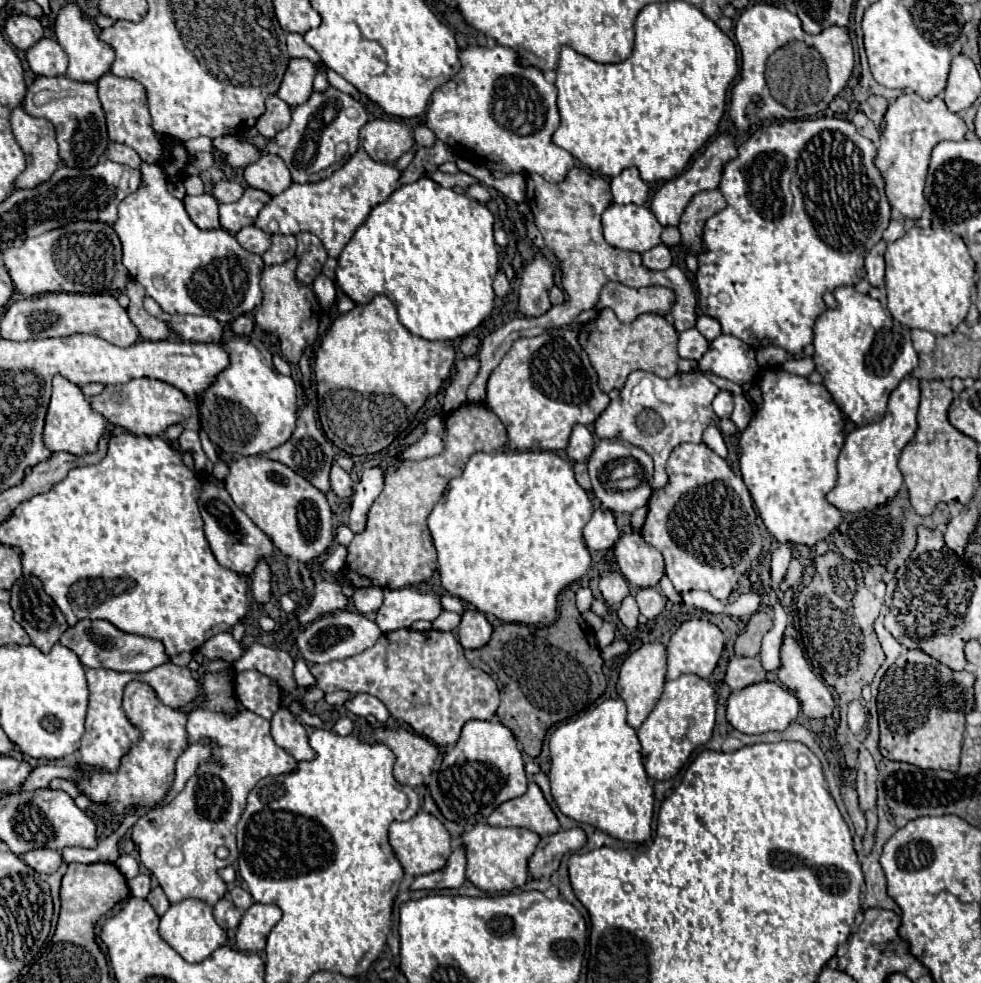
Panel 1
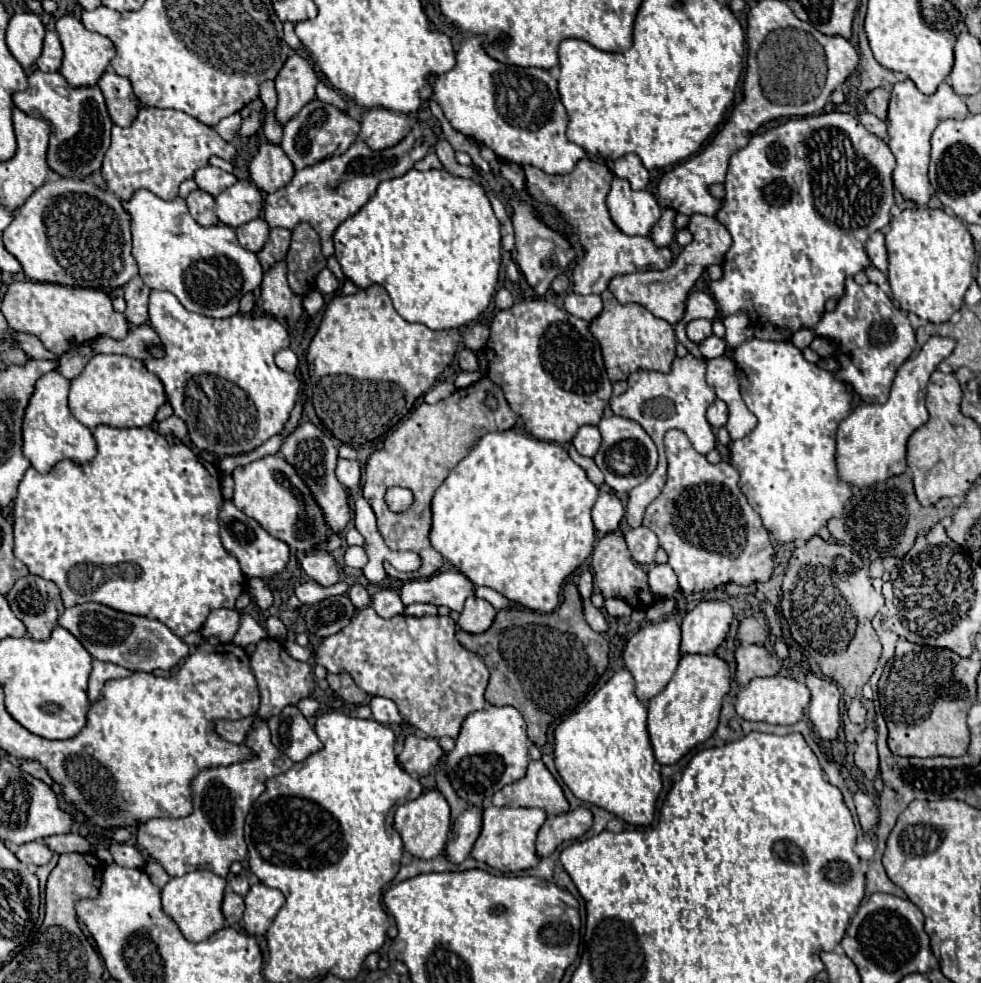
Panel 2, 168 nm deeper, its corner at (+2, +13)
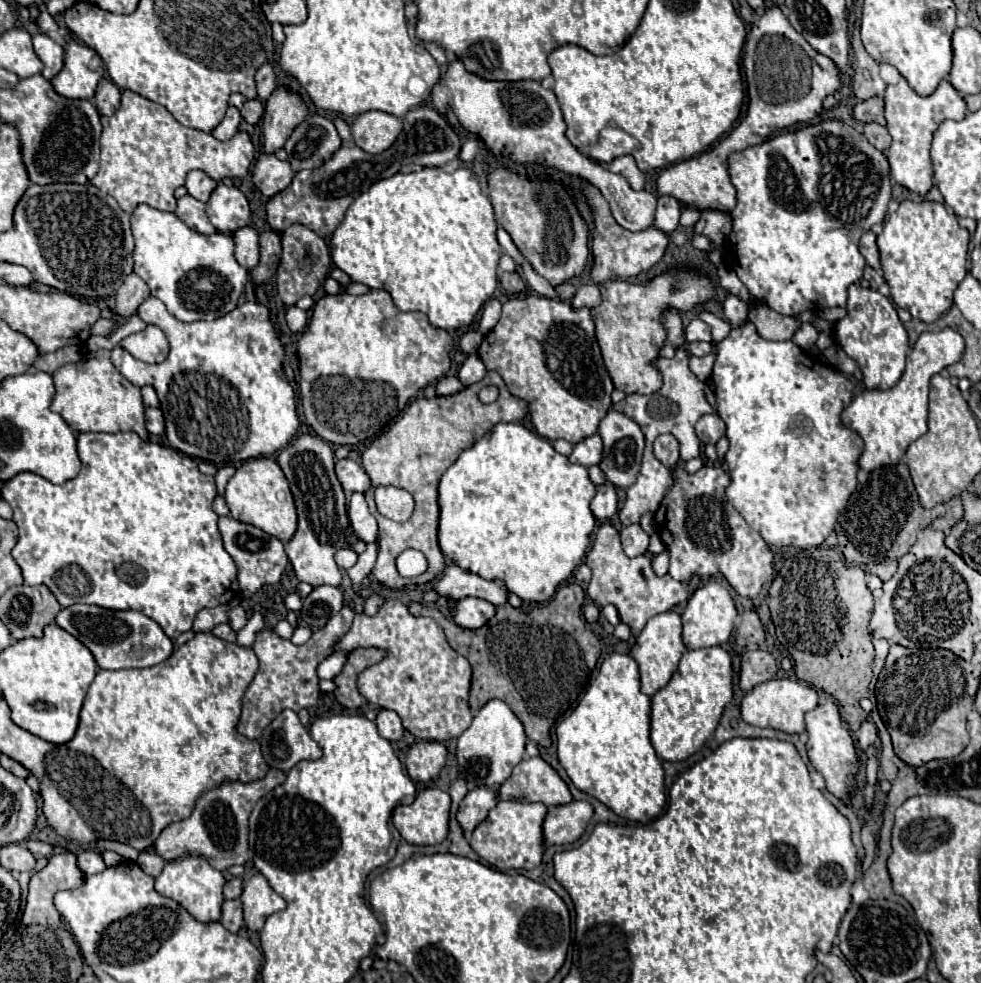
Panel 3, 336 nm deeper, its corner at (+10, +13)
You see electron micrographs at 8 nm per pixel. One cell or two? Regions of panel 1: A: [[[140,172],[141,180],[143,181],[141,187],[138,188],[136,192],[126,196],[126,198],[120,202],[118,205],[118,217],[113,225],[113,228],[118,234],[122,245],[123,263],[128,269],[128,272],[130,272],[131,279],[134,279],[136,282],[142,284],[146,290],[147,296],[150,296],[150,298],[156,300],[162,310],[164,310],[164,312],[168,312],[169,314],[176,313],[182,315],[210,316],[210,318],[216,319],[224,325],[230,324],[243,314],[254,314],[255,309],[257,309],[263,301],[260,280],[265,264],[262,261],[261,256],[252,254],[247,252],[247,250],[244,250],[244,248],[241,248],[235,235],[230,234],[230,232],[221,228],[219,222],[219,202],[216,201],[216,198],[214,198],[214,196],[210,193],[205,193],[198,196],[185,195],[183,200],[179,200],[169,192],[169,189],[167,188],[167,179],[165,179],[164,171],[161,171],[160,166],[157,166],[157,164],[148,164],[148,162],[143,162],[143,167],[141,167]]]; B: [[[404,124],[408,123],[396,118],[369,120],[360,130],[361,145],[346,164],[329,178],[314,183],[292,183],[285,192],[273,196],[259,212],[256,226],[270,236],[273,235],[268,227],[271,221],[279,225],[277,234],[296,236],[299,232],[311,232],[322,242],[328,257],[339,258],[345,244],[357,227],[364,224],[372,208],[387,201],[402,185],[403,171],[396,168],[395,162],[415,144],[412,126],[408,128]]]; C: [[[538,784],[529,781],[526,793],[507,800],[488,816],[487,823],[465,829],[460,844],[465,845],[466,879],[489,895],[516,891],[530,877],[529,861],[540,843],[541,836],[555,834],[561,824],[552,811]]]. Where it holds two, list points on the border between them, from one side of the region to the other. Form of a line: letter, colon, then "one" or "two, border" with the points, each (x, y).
A: two, border (183, 200), (185, 212), (199, 227), (202, 229), (220, 228)
B: two, border (360, 146), (376, 161), (394, 164)
C: two, border (487, 823), (501, 827), (525, 827), (532, 829), (540, 836)

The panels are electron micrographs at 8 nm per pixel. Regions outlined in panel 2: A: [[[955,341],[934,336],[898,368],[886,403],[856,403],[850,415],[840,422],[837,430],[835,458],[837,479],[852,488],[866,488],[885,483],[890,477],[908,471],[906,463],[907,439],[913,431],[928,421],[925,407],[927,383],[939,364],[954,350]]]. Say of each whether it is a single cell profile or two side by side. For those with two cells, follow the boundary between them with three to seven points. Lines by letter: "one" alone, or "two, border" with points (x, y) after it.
A: one

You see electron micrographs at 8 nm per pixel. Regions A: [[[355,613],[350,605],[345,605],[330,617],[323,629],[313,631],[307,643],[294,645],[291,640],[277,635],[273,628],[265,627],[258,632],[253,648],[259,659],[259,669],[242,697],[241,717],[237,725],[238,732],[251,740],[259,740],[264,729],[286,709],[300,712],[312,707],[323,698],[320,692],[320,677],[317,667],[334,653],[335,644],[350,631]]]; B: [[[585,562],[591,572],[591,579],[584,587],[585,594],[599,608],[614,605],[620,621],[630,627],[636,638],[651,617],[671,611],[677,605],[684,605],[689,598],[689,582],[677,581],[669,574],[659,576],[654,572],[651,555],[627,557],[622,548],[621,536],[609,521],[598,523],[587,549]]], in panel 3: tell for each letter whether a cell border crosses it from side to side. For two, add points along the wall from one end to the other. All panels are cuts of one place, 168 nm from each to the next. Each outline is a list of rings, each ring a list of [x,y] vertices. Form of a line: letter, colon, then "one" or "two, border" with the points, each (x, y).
A: one
B: one

